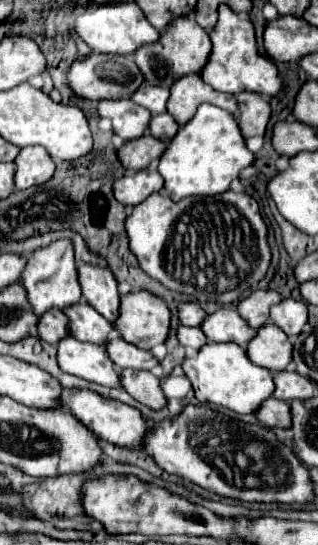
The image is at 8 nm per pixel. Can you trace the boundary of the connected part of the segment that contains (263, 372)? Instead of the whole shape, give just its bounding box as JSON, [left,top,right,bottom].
[182,342,274,414]

